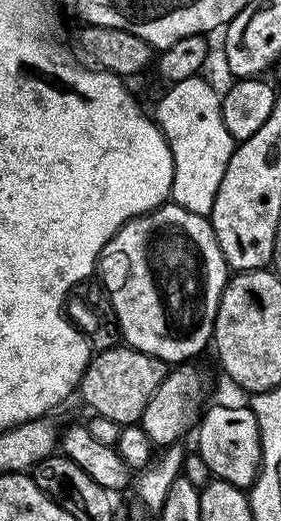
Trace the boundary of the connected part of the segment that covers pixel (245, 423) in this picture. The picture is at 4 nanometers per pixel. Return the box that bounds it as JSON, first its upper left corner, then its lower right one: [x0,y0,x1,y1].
[195,404,260,489]

